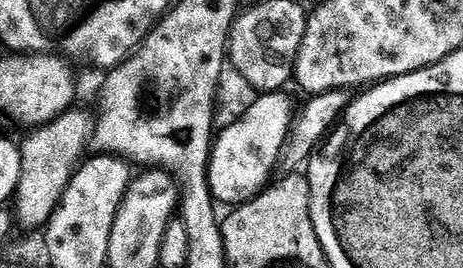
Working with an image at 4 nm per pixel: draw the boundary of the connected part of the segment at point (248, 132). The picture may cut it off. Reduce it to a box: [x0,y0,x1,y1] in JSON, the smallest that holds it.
[207,90,295,206]

